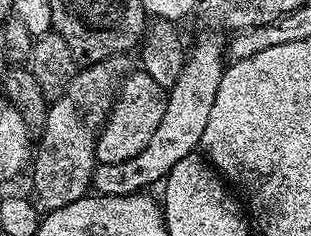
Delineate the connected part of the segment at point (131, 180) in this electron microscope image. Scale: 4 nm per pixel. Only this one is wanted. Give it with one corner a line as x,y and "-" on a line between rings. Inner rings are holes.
200,39
196,44
191,44
187,52
182,73
178,73
178,81
167,92
166,109
162,113
162,121
158,124
158,133
150,137
150,145
138,153
138,157
130,157
130,161
118,161
117,163
97,162
92,174
91,190
98,195
109,195
110,197
126,197
127,195
139,195
147,192
152,187
164,181
174,165
186,157
187,154
195,152
200,147
202,133
206,133
206,121
210,121
210,109
214,109
214,97
218,97
218,85
222,85
224,68
226,66
226,47
216,39

